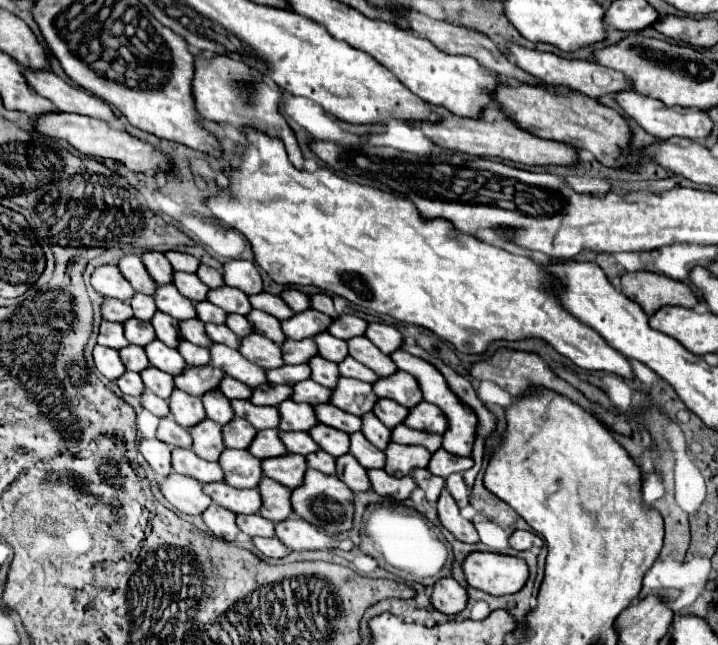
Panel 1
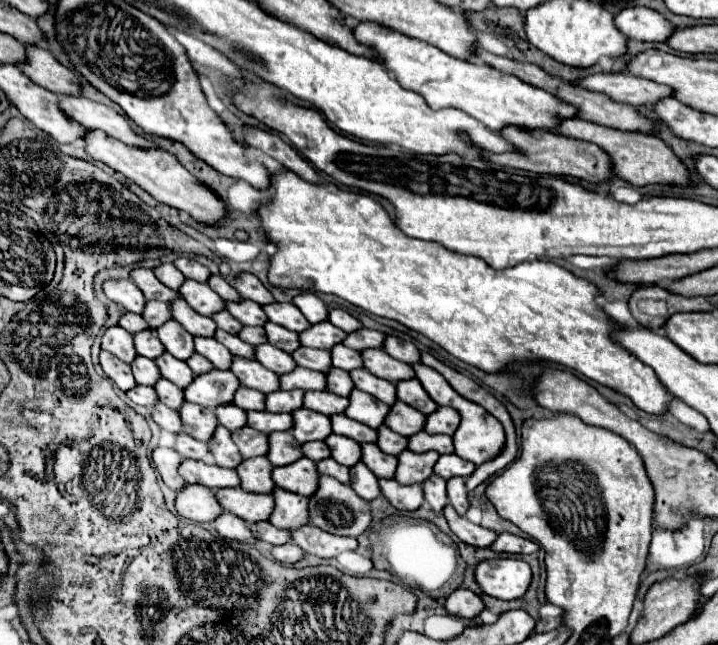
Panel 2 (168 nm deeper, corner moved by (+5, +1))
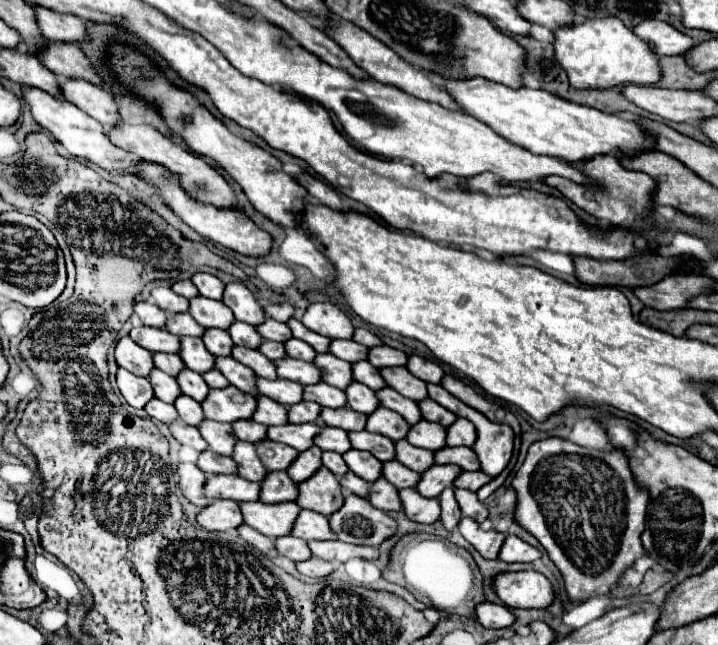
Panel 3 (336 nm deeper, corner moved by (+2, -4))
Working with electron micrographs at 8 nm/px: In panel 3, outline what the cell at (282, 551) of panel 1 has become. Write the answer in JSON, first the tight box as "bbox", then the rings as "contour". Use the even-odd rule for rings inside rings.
{"bbox":[297,556,337,578],"contour":[[[311,556],[309,560],[297,562],[297,570],[299,570],[301,574],[305,574],[305,576],[311,576],[311,578],[323,578],[323,576],[329,576],[335,568],[337,568],[337,564],[325,562],[325,560],[315,558],[315,556]]]}

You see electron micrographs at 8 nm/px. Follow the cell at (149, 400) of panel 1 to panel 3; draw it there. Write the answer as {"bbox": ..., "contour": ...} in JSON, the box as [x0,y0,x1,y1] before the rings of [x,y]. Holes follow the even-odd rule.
{"bbox":[169,420,207,452],"contour":[[[175,420],[175,422],[169,424],[169,430],[171,430],[173,438],[179,440],[181,444],[185,444],[185,446],[191,446],[191,448],[195,448],[199,452],[207,448],[207,442],[201,438],[201,434],[199,434],[199,430],[195,426],[189,426],[189,424],[181,422],[181,420]]]}

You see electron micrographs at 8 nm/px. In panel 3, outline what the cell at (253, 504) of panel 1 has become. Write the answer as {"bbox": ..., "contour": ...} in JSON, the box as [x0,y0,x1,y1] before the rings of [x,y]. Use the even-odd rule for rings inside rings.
{"bbox":[239,500,301,538],"contour":[[[259,500],[241,502],[239,508],[243,514],[243,522],[269,538],[279,538],[279,536],[289,534],[301,510],[295,502],[281,502],[273,506],[273,504],[265,504]]]}

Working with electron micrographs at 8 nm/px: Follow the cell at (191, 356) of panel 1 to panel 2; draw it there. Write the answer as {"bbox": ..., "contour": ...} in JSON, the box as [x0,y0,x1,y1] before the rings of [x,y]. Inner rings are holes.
{"bbox":[186,353,214,375],"contour":[[[194,353],[194,357],[190,357],[186,363],[188,363],[188,367],[190,367],[196,375],[204,375],[204,373],[208,373],[208,371],[214,369],[214,365],[210,365],[210,361],[206,361],[206,357],[202,357],[202,355],[198,355],[198,353]]]}

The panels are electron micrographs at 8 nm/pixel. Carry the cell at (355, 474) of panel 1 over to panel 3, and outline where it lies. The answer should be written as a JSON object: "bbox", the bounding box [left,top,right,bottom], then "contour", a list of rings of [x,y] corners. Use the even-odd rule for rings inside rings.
{"bbox":[367,478,401,512],"contour":[[[377,478],[375,482],[371,482],[371,490],[369,490],[367,500],[369,500],[375,508],[385,510],[385,512],[401,510],[401,500],[399,500],[397,488],[395,488],[393,484],[389,484],[385,478]]]}

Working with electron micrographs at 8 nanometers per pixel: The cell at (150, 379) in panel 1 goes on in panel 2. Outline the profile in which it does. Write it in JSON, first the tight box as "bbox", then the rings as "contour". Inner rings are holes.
{"bbox":[154,379,184,411],"contour":[[[160,379],[154,389],[156,389],[160,401],[164,405],[168,405],[170,409],[178,411],[182,407],[182,403],[184,403],[184,391],[180,387],[176,387],[174,383],[170,383],[168,379]]]}

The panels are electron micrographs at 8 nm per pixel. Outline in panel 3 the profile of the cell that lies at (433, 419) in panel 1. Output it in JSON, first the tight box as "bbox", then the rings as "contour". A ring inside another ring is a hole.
{"bbox":[445,418,475,446],"contour":[[[457,418],[449,428],[447,428],[447,436],[445,442],[447,446],[473,446],[473,438],[475,438],[475,430],[473,424],[465,418]]]}

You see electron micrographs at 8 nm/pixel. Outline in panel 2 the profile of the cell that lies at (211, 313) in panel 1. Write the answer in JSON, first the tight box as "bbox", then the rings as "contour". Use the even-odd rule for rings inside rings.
{"bbox":[212,311,242,335],"contour":[[[226,311],[216,313],[212,319],[216,321],[218,329],[222,329],[222,331],[228,331],[228,333],[238,335],[238,329],[242,329],[242,323],[240,321],[234,321],[234,317],[230,317],[230,313],[226,313]]]}

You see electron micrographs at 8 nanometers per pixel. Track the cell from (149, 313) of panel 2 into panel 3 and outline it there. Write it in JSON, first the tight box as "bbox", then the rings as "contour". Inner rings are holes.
{"bbox":[165,312,205,336],"contour":[[[179,312],[179,314],[171,314],[167,318],[165,330],[169,330],[175,336],[201,336],[205,332],[203,326],[199,326],[193,316],[189,312]]]}

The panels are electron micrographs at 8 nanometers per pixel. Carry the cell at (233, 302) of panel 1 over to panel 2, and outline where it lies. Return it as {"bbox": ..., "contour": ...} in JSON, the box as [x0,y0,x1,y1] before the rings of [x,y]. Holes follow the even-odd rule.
{"bbox":[226,299,268,327],"contour":[[[242,299],[240,303],[226,303],[226,307],[238,321],[242,321],[242,325],[260,325],[262,327],[268,321],[264,309],[254,301]]]}

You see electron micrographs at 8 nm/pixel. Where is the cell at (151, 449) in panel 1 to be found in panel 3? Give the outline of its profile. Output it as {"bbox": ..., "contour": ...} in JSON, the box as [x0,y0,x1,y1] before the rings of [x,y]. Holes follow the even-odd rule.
{"bbox":[177,462,209,506],"contour":[[[181,462],[177,466],[177,476],[179,476],[179,488],[181,494],[195,506],[207,506],[209,500],[205,498],[205,494],[201,494],[201,482],[205,482],[205,474],[195,466],[195,464],[187,464]]]}

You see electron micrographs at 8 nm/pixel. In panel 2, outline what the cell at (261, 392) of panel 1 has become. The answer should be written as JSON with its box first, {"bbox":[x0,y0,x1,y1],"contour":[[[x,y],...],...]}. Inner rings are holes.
{"bbox":[266,391,302,413],"contour":[[[276,391],[266,395],[266,411],[270,413],[292,413],[294,409],[302,407],[302,391]]]}

